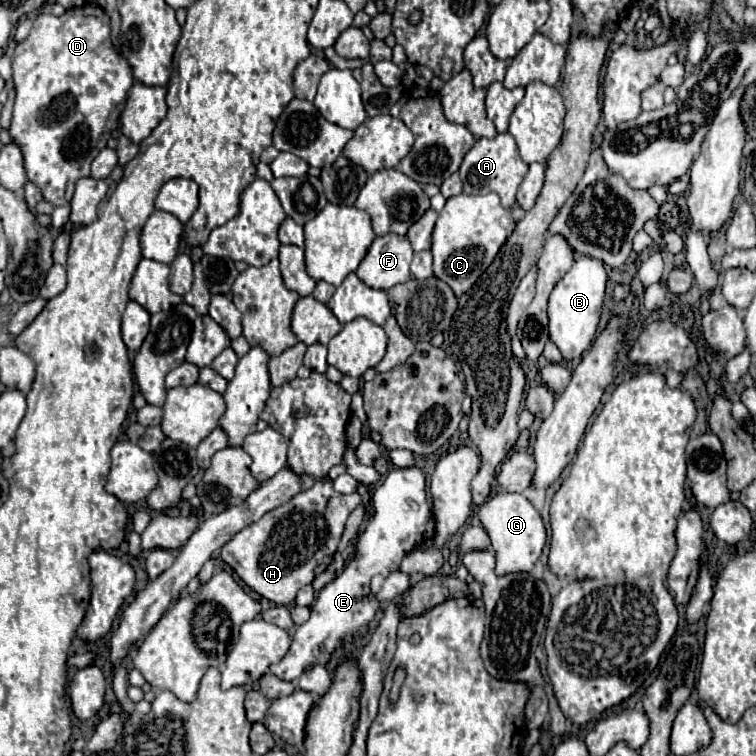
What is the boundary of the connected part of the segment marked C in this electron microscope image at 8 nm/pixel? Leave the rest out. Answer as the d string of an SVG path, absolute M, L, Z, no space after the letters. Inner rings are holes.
M455 195L449 197L439 219L433 229L433 273L441 281L445 281L457 297L473 287L473 283L485 273L491 265L493 257L505 243L505 239L513 233L515 221L511 211L505 209L499 201L499 195Z

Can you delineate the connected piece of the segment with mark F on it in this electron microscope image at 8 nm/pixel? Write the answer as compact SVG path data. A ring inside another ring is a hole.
M383 235L377 237L369 247L365 259L357 269L357 277L373 289L389 291L391 287L411 279L411 259L413 249L405 237Z

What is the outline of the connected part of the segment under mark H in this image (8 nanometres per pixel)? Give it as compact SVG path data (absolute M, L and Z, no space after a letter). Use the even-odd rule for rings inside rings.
M331 479L315 481L311 489L297 493L291 501L241 529L223 545L221 559L261 597L277 605L291 605L299 587L309 585L315 575L327 569L341 541L341 533L345 531L347 517L359 503L359 493L339 495L333 489ZM331 499L333 505L329 505Z

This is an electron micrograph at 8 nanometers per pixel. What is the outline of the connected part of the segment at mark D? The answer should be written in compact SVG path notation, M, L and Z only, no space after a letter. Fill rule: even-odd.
M83 5L77 9L65 11L61 17L51 13L41 13L33 21L33 29L29 37L15 49L13 53L13 83L15 83L15 107L11 117L11 139L19 145L25 157L27 179L33 181L45 201L57 205L67 205L73 197L73 187L81 177L89 175L89 165L93 155L87 155L97 139L101 137L101 129L119 101L127 97L127 91L133 85L133 75L129 63L115 51L111 43L111 25L109 15L99 5Z

